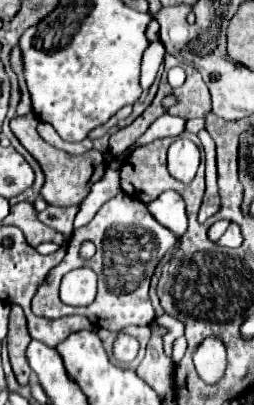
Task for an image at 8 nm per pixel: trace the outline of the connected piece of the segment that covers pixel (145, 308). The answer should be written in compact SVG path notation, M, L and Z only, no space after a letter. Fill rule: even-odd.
M118 193L116 197L112 197L98 209L94 219L86 227L74 231L64 261L50 271L44 285L38 289L36 297L32 299L32 311L34 315L48 317L48 319L58 319L64 315L84 315L90 319L94 327L118 332L116 343L114 343L114 355L118 361L130 363L138 355L140 345L135 338L121 331L128 325L150 325L152 319L156 317L154 307L150 303L150 295L148 295L150 279L160 259L174 247L174 243L176 243L176 235L168 231L164 225L160 225L150 215L150 211L146 209L142 201L126 193ZM84 241L92 241L96 245L96 255L92 259L80 257L80 245ZM78 265L90 267L98 273L98 295L94 303L88 307L68 307L58 297L60 275L76 269Z

